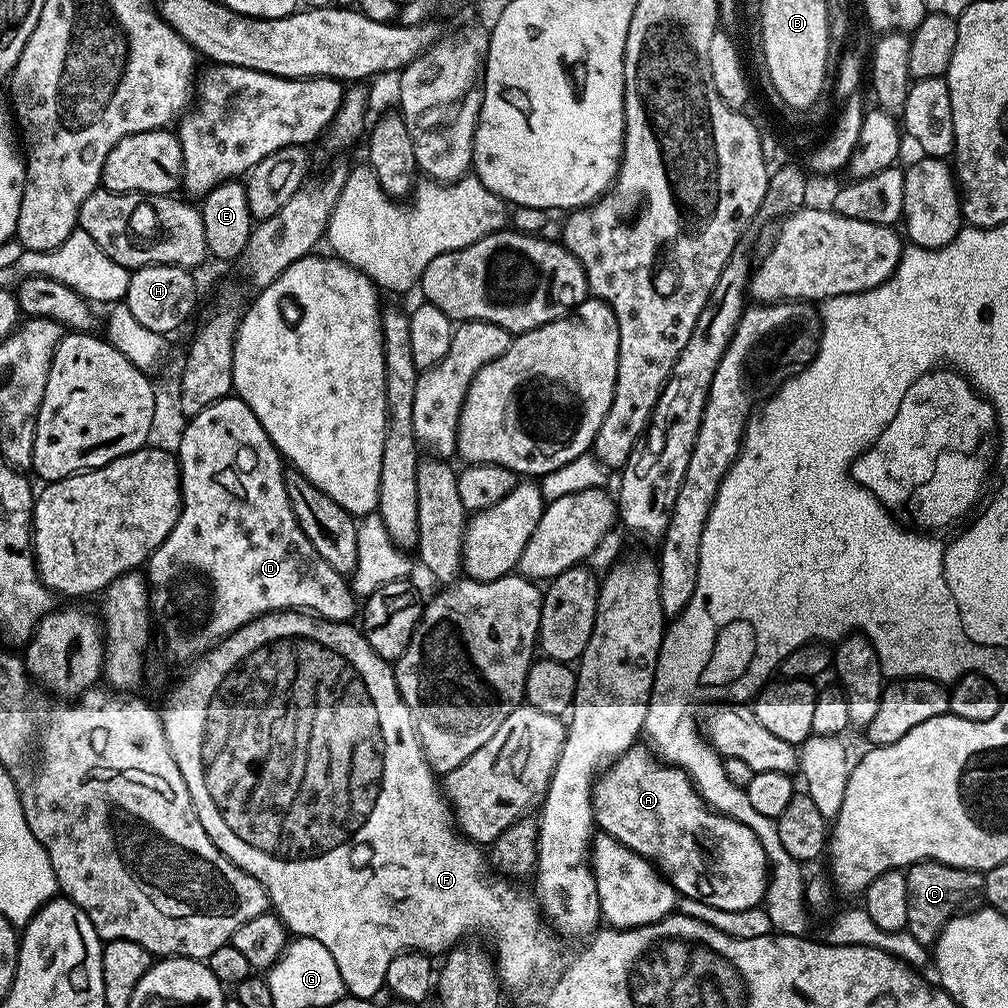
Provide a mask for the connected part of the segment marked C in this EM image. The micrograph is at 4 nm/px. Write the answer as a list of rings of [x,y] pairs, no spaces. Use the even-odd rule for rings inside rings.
[[[919,860],[906,869],[908,877],[908,905],[906,922],[908,931],[925,946],[935,945],[938,934],[950,922],[950,918],[962,912],[975,912],[985,903],[985,873],[975,872],[969,868],[951,868],[937,860]]]

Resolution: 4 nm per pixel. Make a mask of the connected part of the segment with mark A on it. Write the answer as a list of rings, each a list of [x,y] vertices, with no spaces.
[[[633,746],[623,752],[605,772],[596,777],[596,783],[592,785],[592,809],[597,829],[652,861],[659,868],[660,875],[672,881],[680,896],[718,906],[718,910],[741,912],[761,907],[768,889],[770,865],[754,830],[708,807],[680,768],[658,762],[647,747],[640,747]]]

